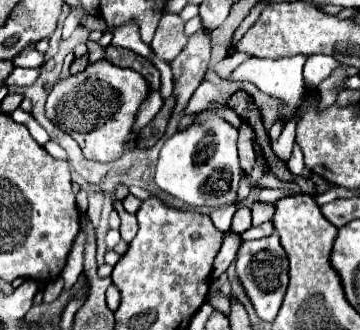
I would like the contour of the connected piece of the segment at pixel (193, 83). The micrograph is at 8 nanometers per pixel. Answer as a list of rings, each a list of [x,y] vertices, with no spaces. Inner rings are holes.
[[[200,30],[188,38],[186,48],[170,62],[174,78],[172,96],[176,98],[172,118],[176,118],[186,108],[190,96],[204,80],[208,62],[210,62],[210,34]]]

